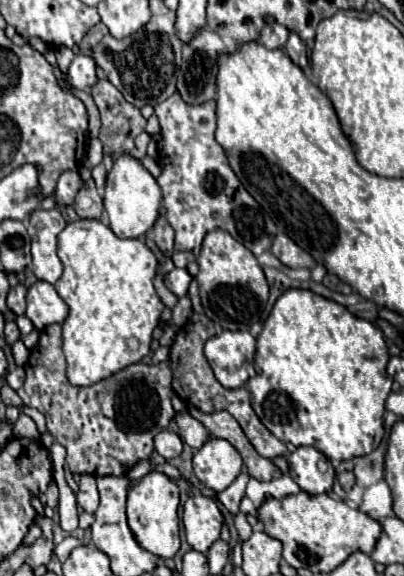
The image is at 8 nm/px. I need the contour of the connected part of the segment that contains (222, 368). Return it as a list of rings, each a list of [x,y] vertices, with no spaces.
[[[223,330],[217,336],[209,338],[205,342],[205,356],[207,362],[215,374],[215,378],[225,386],[225,388],[239,388],[243,386],[251,376],[255,376],[253,368],[253,354],[255,354],[255,338],[247,330]]]

